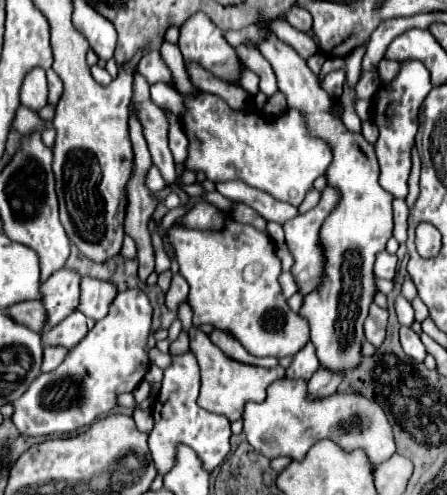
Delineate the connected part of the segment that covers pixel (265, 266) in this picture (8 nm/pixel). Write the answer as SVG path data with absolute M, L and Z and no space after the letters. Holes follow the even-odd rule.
M226 221L220 233L172 227L168 235L178 255L180 275L190 285L188 303L194 311L194 327L212 323L216 329L226 329L256 357L282 359L296 355L308 343L308 321L292 313L280 293L280 261L266 233ZM250 267L252 275L244 275Z

